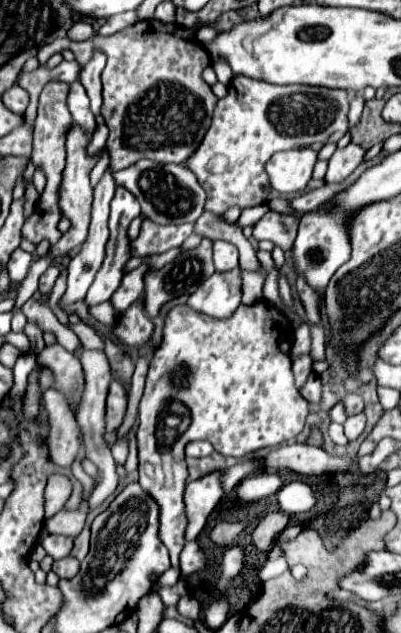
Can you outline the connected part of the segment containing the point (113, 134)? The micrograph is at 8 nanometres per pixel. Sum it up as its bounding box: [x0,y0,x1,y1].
[37,19,219,171]

